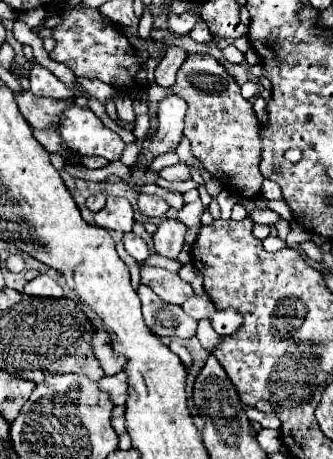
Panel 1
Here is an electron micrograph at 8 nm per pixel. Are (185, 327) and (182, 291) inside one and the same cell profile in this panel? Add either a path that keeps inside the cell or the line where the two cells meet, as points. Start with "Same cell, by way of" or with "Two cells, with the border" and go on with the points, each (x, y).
Two cells, with the border (141, 283), (145, 284), (147, 287), (152, 288), (152, 290), (162, 300), (164, 300), (164, 302), (182, 307)

